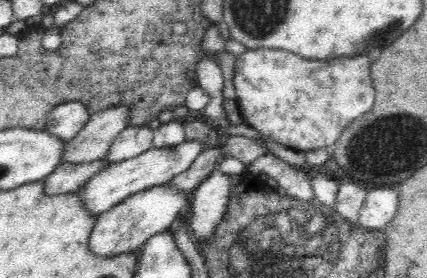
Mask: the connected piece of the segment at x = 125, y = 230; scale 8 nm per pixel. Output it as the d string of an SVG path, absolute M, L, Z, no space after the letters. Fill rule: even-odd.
M167 183L125 198L113 209L96 216L88 249L100 257L121 255L142 249L153 235L170 231L172 223L179 218L181 210L189 205L188 194L189 192L183 192L171 186L171 183Z

